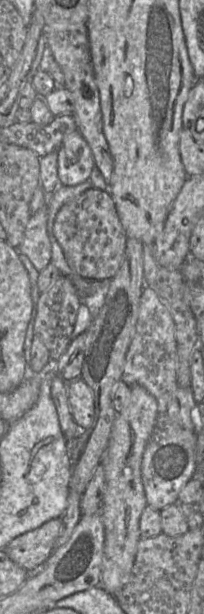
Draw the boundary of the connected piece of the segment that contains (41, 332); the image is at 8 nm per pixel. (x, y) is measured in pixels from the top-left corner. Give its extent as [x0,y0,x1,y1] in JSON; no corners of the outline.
[34,275,81,361]

